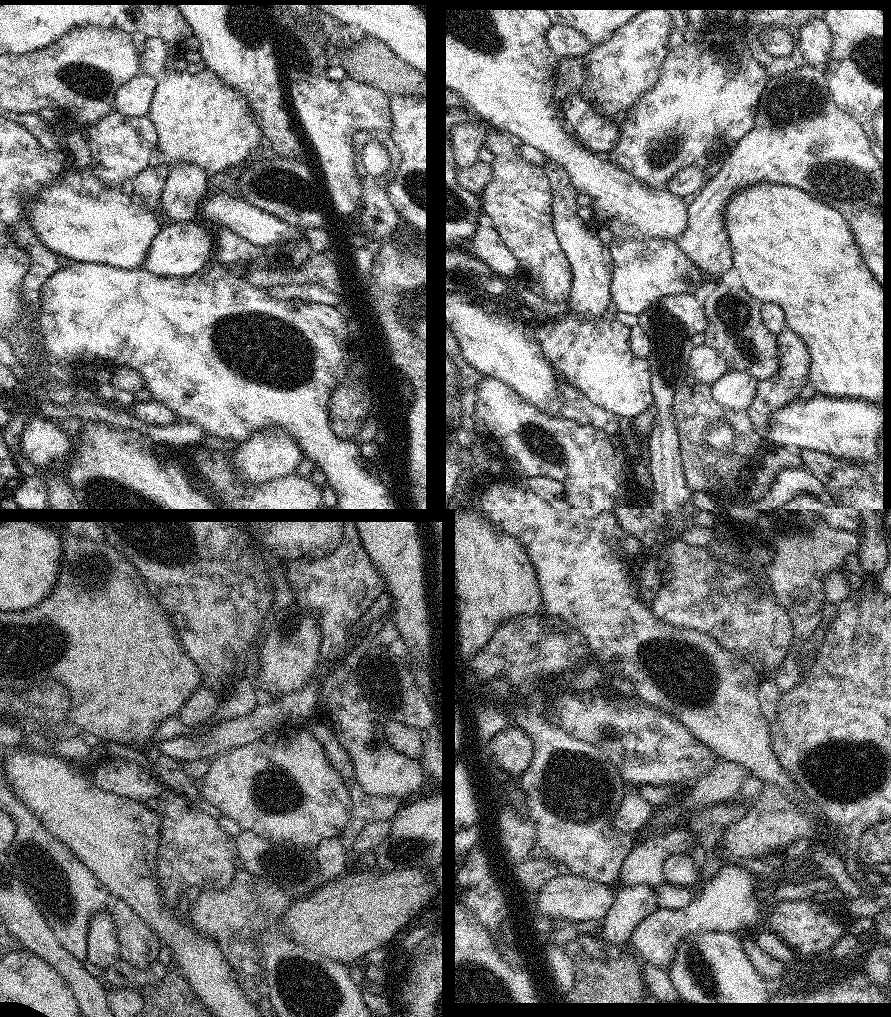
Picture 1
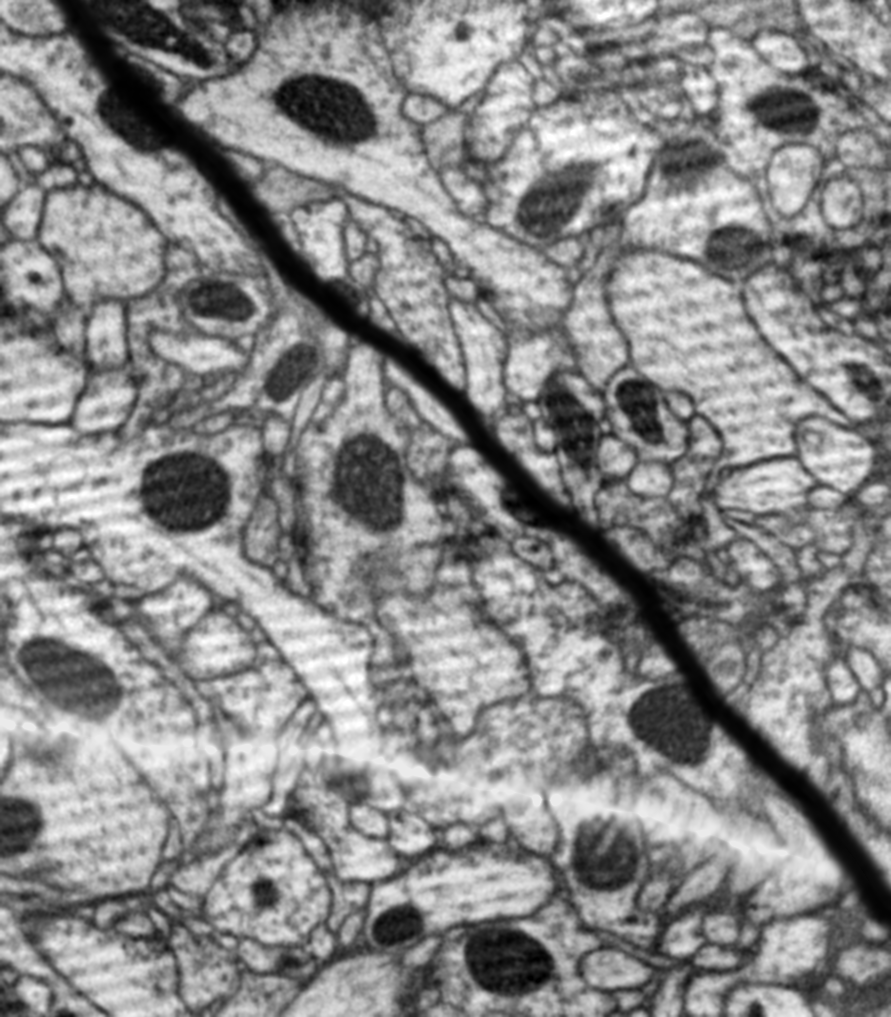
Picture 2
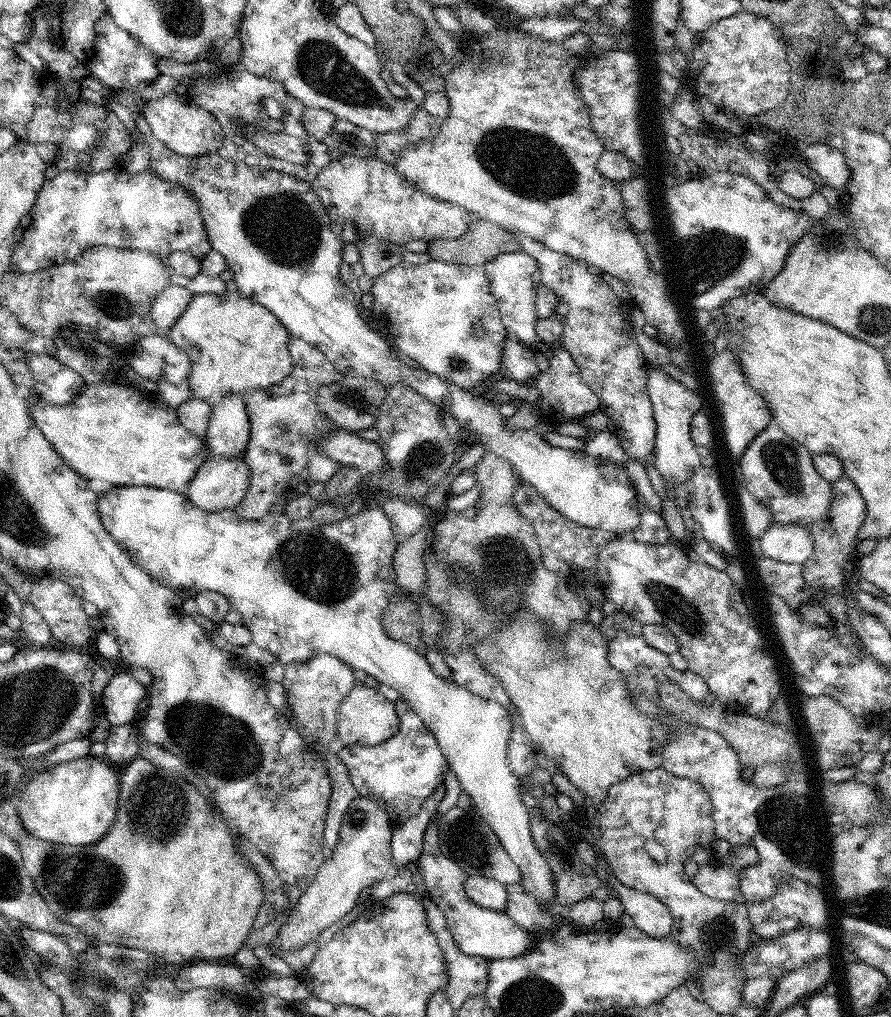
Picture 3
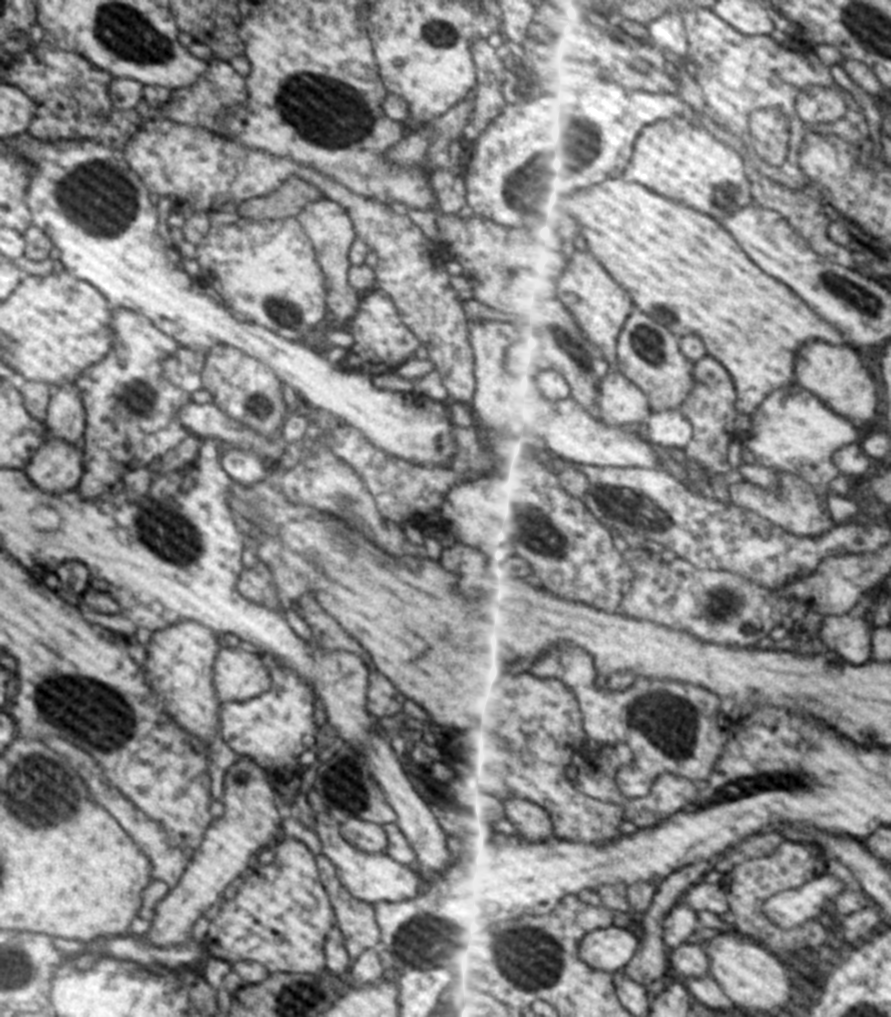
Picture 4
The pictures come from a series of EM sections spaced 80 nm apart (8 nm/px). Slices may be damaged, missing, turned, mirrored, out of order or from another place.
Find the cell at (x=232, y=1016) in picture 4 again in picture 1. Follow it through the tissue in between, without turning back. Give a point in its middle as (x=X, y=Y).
(x=229, y=917)

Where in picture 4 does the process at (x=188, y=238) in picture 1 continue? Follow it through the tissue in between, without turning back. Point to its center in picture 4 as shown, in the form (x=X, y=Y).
(x=58, y=466)

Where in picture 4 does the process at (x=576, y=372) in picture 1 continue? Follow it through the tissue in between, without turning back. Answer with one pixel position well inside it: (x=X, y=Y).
(x=570, y=431)

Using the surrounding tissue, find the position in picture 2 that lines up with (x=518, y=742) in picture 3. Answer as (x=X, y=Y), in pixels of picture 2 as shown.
(x=380, y=665)

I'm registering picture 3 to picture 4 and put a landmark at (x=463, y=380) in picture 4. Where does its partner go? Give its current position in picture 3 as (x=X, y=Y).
(x=640, y=443)

